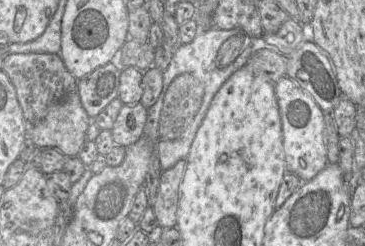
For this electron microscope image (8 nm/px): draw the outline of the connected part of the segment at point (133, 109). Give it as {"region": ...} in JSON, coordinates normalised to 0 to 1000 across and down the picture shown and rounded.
{"region":[[[386,415],[334,427],[312,508],[301,528],[318,589],[351,598],[395,549],[403,447]]]}

